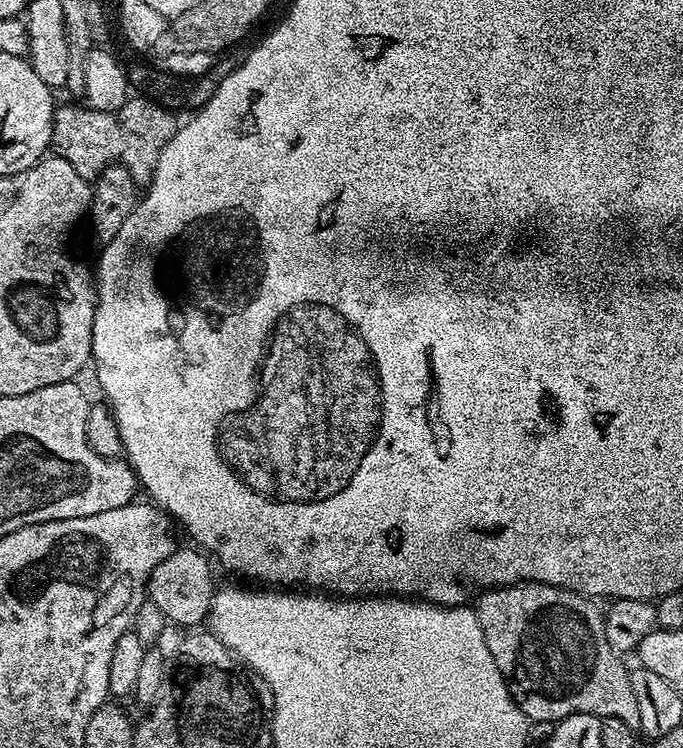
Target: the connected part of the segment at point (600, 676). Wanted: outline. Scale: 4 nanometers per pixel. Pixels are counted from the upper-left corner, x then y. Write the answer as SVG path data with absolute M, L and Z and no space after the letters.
M521 580L519 584L505 584L498 588L489 588L481 591L474 600L474 611L478 618L478 626L482 626L482 634L486 646L490 646L490 654L494 654L494 666L503 674L508 682L508 688L512 692L514 702L524 713L529 721L551 720L553 722L566 718L575 712L590 714L591 716L617 716L626 722L626 726L639 729L638 702L634 699L634 690L630 686L630 668L624 665L619 655L612 651L610 642L606 642L604 633L604 617L601 609L596 609L591 599L581 596L579 592L571 592L568 588L559 588L553 584L543 584L537 580Z

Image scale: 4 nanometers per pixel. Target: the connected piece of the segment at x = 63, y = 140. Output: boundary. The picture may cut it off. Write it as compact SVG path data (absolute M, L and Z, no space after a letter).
M130 98L118 112L95 112L83 103L80 104L64 104L61 108L59 105L53 111L51 151L70 162L70 166L74 166L74 170L78 170L78 174L82 174L82 178L89 182L96 181L105 167L118 162L129 171L137 186L151 184L158 158L177 130L178 120L172 117L175 115L161 104L143 98Z

